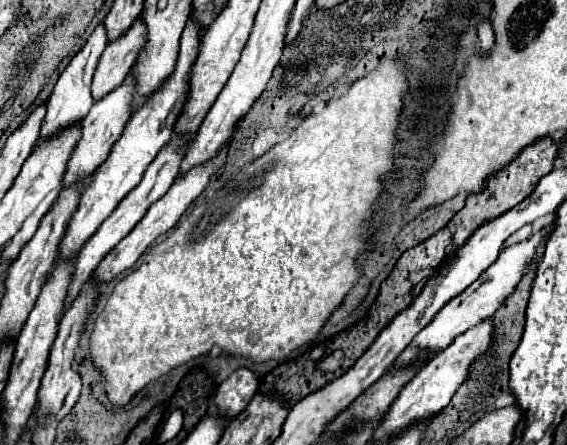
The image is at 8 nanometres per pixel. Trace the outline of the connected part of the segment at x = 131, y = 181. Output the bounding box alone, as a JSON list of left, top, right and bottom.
[58,17,204,259]

